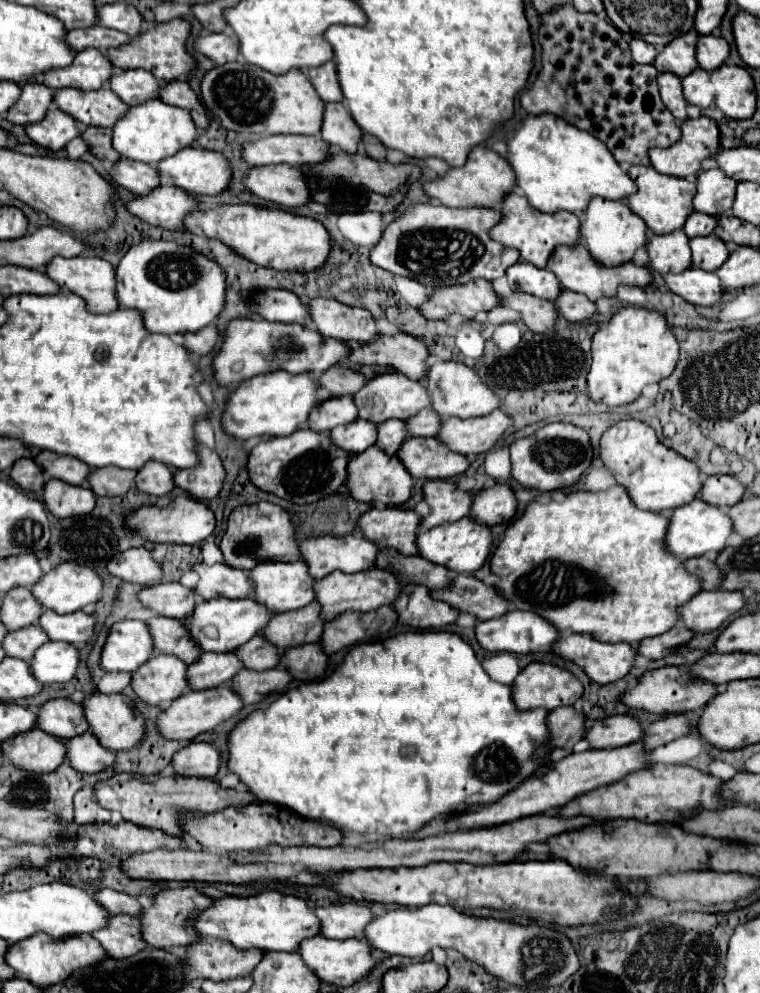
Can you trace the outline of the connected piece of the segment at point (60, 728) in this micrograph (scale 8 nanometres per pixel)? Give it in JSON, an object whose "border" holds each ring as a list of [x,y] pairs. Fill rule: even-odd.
{"border":[[[70,698],[48,700],[38,714],[38,726],[62,740],[70,740],[88,732],[88,720],[82,704],[76,704]]]}

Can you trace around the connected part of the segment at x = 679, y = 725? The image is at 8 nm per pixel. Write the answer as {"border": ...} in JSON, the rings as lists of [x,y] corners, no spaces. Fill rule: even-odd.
{"border":[[[670,714],[652,722],[646,728],[646,736],[642,740],[646,740],[650,748],[658,748],[688,734],[690,734],[690,720],[684,714]]]}

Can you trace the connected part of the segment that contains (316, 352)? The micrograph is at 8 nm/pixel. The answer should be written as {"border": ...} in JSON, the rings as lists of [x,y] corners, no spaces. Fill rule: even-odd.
{"border":[[[232,320],[226,330],[224,344],[214,358],[216,380],[224,386],[236,386],[240,378],[252,378],[274,370],[286,370],[290,374],[312,372],[314,376],[326,372],[332,366],[340,366],[350,356],[350,350],[342,340],[326,338],[318,330],[310,330],[300,324],[270,324],[266,320]]]}

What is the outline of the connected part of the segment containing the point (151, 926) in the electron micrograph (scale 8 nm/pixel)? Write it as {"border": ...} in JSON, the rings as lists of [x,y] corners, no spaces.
{"border":[[[176,888],[176,890],[162,890],[154,896],[154,902],[150,908],[142,910],[140,914],[140,926],[142,926],[142,938],[154,948],[170,948],[170,946],[186,946],[190,940],[198,940],[194,936],[194,928],[190,928],[190,920],[202,912],[210,904],[210,898],[200,894],[196,888]]]}

